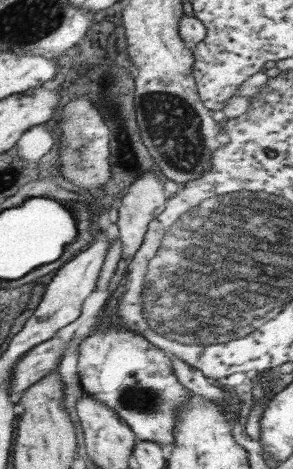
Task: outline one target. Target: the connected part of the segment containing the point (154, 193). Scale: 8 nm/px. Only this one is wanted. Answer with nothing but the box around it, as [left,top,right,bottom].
[117,171,168,259]

